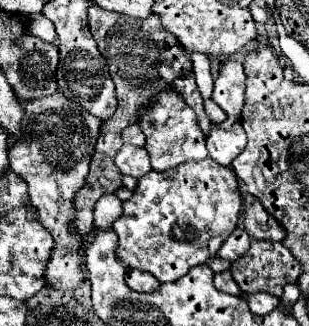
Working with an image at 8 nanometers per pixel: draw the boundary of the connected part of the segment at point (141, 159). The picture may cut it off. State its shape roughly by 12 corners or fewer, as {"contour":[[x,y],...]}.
{"contour":[[123,145],[115,165],[139,179],[151,171],[147,151]]}

